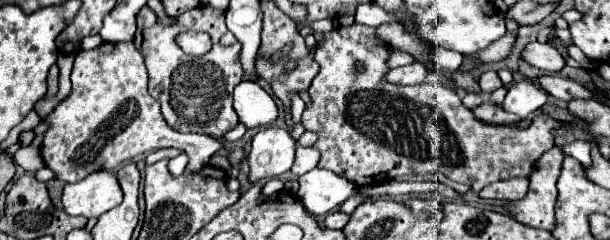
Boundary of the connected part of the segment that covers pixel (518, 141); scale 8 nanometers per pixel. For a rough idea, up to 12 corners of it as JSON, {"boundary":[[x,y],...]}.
{"boundary":[[361,24],[315,42],[301,124],[371,186],[529,176],[571,124],[485,126],[447,86],[379,86]]}

